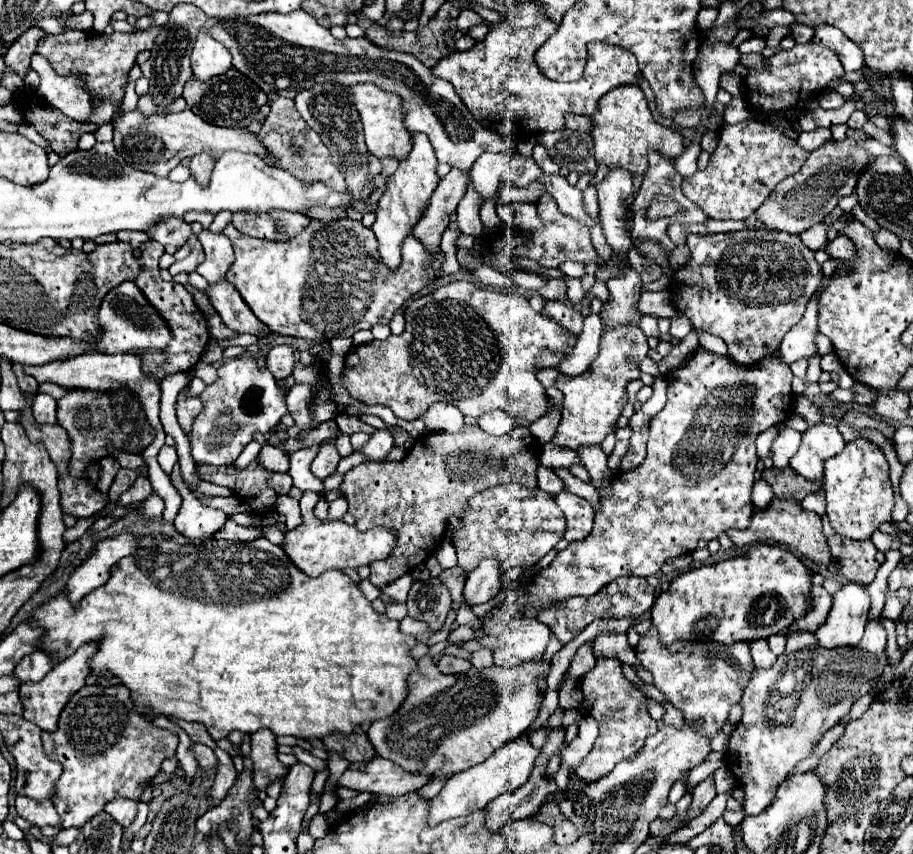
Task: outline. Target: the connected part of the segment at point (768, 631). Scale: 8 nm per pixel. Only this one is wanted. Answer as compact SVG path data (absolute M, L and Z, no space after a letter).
M756 544L746 554L688 570L670 582L670 588L662 592L652 606L652 624L658 628L662 640L666 644L686 638L696 642L718 642L718 644L734 644L734 642L754 642L760 638L768 638L772 634L786 632L792 622L806 616L812 608L812 574L806 564L796 558L790 550L770 544Z

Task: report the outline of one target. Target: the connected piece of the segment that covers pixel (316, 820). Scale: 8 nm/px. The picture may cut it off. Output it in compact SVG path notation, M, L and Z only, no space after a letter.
M316 814L316 816L312 818L312 822L310 822L310 834L312 834L314 838L324 838L324 836L328 834L328 830L330 830L330 820L328 820L328 816L326 816L326 814Z

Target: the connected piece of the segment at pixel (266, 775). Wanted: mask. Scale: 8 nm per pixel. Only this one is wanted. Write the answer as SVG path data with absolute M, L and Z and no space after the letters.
M268 728L252 734L252 762L258 790L266 790L272 782L282 782L288 774L288 768L278 760L276 736Z

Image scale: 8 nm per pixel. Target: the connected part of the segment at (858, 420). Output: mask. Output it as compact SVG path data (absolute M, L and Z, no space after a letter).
M848 410L844 414L844 418L842 418L842 422L838 424L838 430L842 430L844 440L854 440L856 436L860 436L860 430L862 428L876 428L886 438L892 438L894 436L894 428L886 420L880 420L876 416L870 416L870 414L858 412L858 410Z

